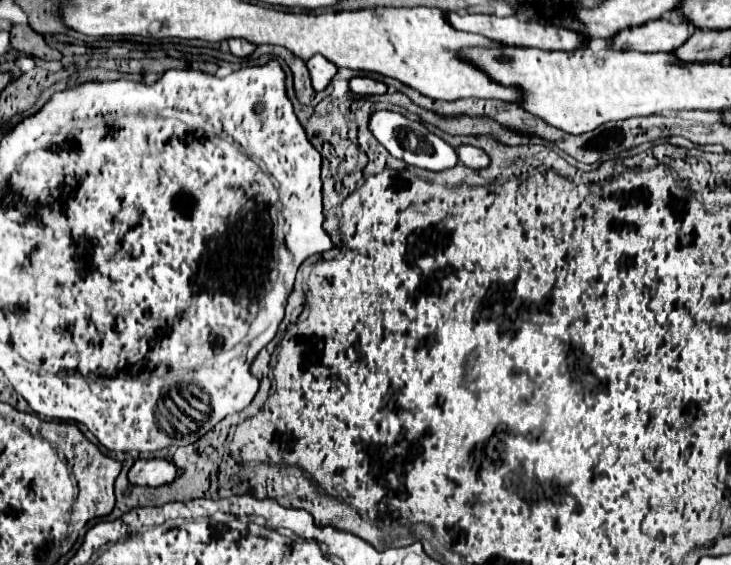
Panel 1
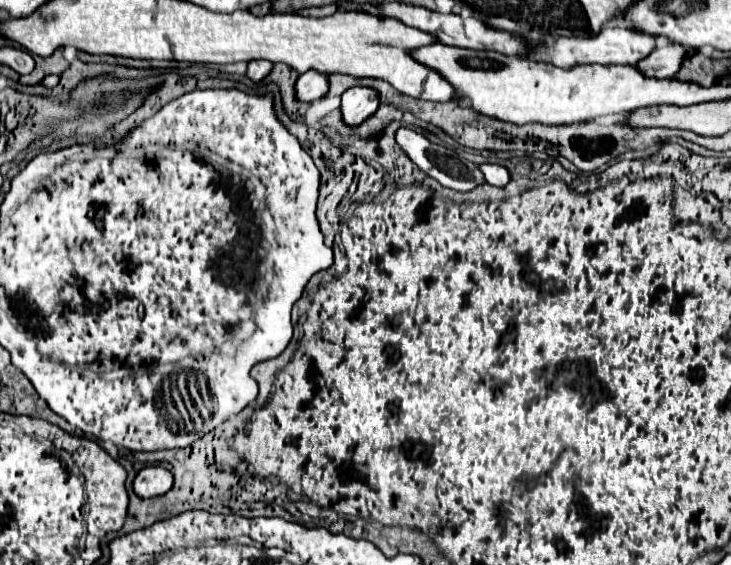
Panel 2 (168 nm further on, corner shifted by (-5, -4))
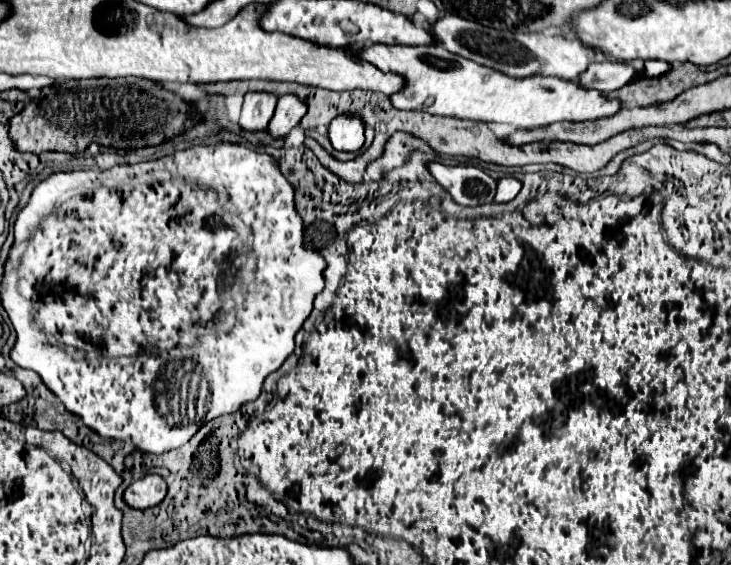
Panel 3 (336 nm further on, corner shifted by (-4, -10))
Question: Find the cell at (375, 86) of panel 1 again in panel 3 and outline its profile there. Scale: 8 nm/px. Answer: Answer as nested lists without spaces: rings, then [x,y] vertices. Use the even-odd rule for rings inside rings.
[[[338,115],[328,129],[330,143],[336,151],[360,151],[364,145],[364,123],[358,117]]]

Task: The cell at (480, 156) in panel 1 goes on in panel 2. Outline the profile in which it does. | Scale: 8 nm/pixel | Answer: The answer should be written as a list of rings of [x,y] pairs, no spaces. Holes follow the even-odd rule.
[[[483,163],[479,165],[481,173],[485,175],[485,181],[491,183],[491,185],[497,185],[497,187],[503,187],[509,183],[509,171],[501,165],[495,165],[495,163]]]

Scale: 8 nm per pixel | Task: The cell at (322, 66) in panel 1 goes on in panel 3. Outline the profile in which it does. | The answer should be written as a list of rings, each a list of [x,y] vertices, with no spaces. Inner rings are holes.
[[[294,95],[280,97],[278,105],[276,105],[276,111],[274,111],[274,117],[268,125],[268,133],[274,139],[286,137],[298,125],[298,121],[302,119],[304,113],[306,113],[306,105],[300,103],[300,99],[296,101]]]

